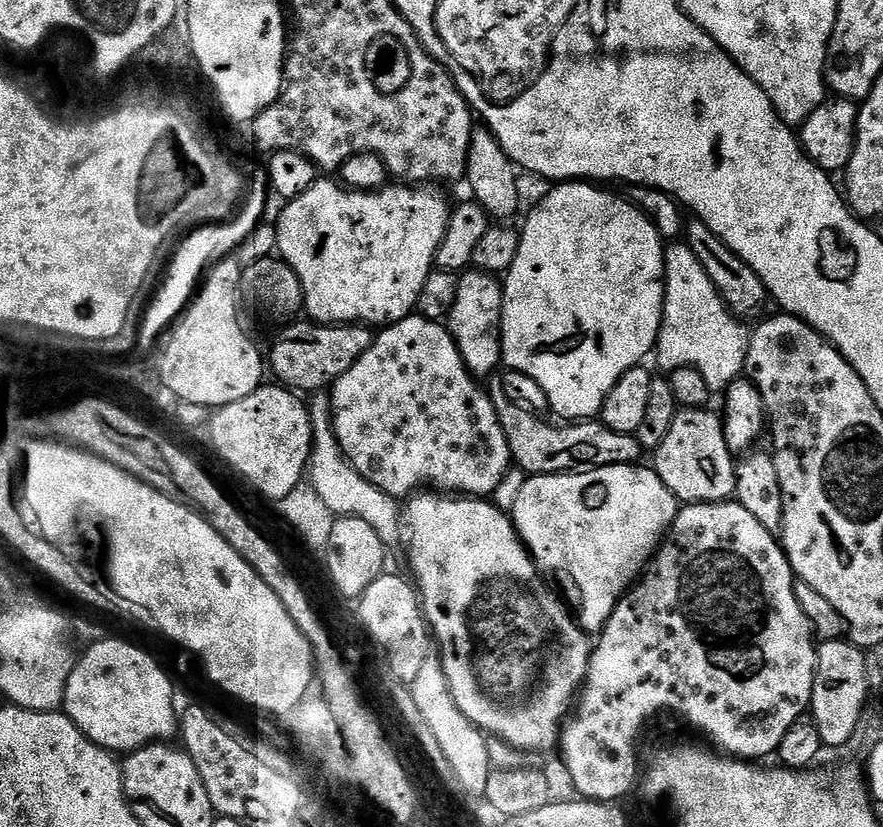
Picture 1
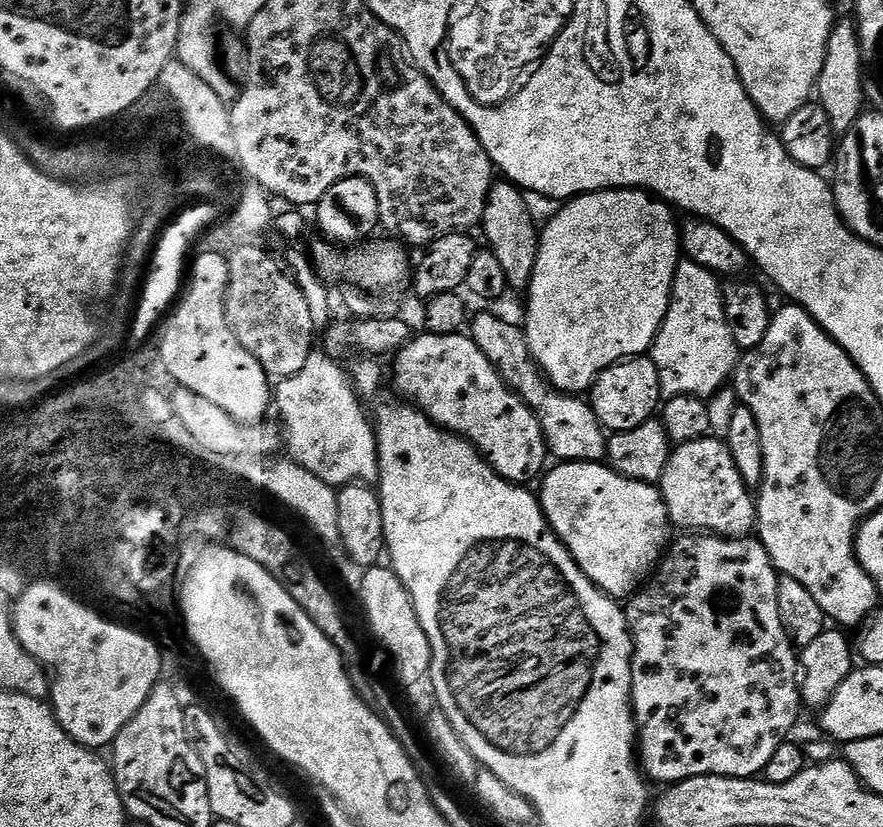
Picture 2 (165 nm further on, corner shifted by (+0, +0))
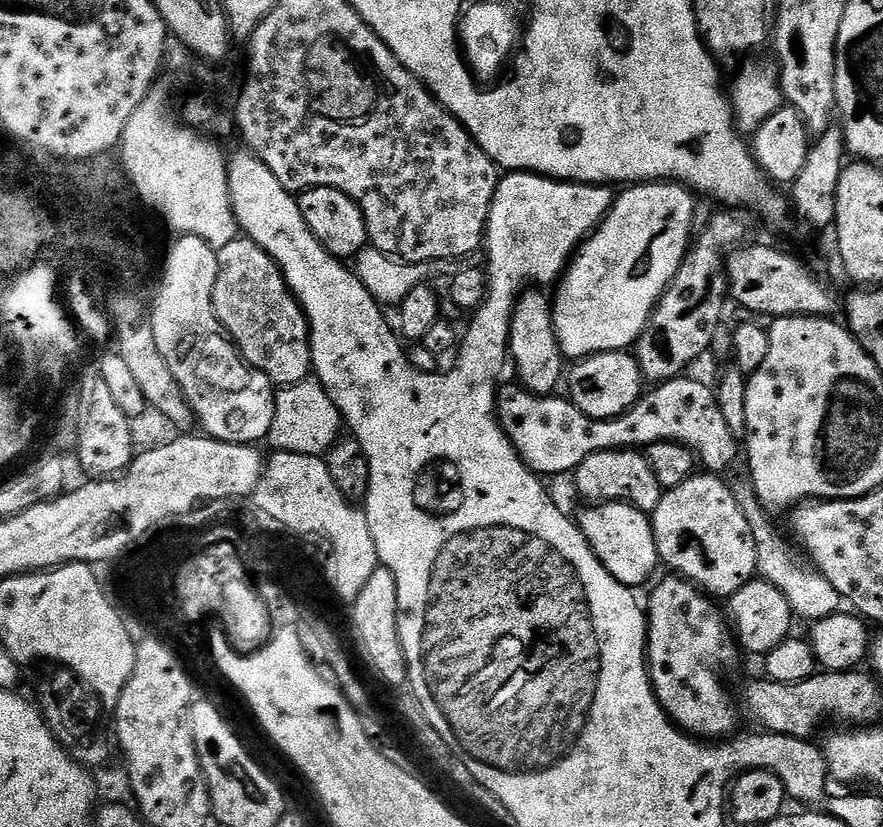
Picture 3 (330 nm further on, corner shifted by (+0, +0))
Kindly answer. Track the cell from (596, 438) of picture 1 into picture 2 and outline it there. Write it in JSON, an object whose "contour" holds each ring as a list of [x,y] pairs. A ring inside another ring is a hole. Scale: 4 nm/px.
{"contour":[[[480,312],[477,316],[475,313],[470,320],[470,335],[478,350],[482,350],[482,354],[486,354],[486,358],[490,358],[490,362],[495,364],[498,374],[509,388],[523,398],[526,406],[530,406],[530,410],[542,426],[549,453],[557,461],[569,464],[583,460],[600,462],[607,457],[606,429],[594,414],[591,403],[579,395],[556,391],[544,379],[543,372],[530,354],[528,340],[524,337],[524,329],[519,323],[511,324],[492,312]]]}

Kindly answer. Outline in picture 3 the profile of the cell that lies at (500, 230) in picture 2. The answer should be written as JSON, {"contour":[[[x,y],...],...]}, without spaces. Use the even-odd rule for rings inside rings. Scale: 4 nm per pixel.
{"contour":[[[533,286],[520,293],[516,301],[516,308],[512,312],[510,338],[508,339],[510,360],[513,365],[516,363],[516,372],[520,375],[520,377],[518,377],[519,383],[536,396],[553,395],[553,393],[557,391],[555,388],[558,387],[559,384],[561,387],[562,377],[566,372],[566,357],[564,351],[560,348],[558,334],[556,333],[556,327],[554,326],[554,318],[552,317],[553,301],[550,299],[549,293],[547,296],[544,292],[547,291]]]}

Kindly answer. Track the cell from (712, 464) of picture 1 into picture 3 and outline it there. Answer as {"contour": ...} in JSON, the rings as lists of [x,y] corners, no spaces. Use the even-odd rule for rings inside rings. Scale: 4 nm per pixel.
{"contour":[[[694,474],[682,486],[674,486],[665,491],[664,497],[650,514],[654,538],[661,561],[669,564],[675,575],[684,577],[689,584],[696,585],[701,592],[713,598],[733,596],[742,586],[746,586],[757,575],[758,550],[754,536],[750,532],[745,515],[738,508],[731,487],[723,484],[716,474]]]}

